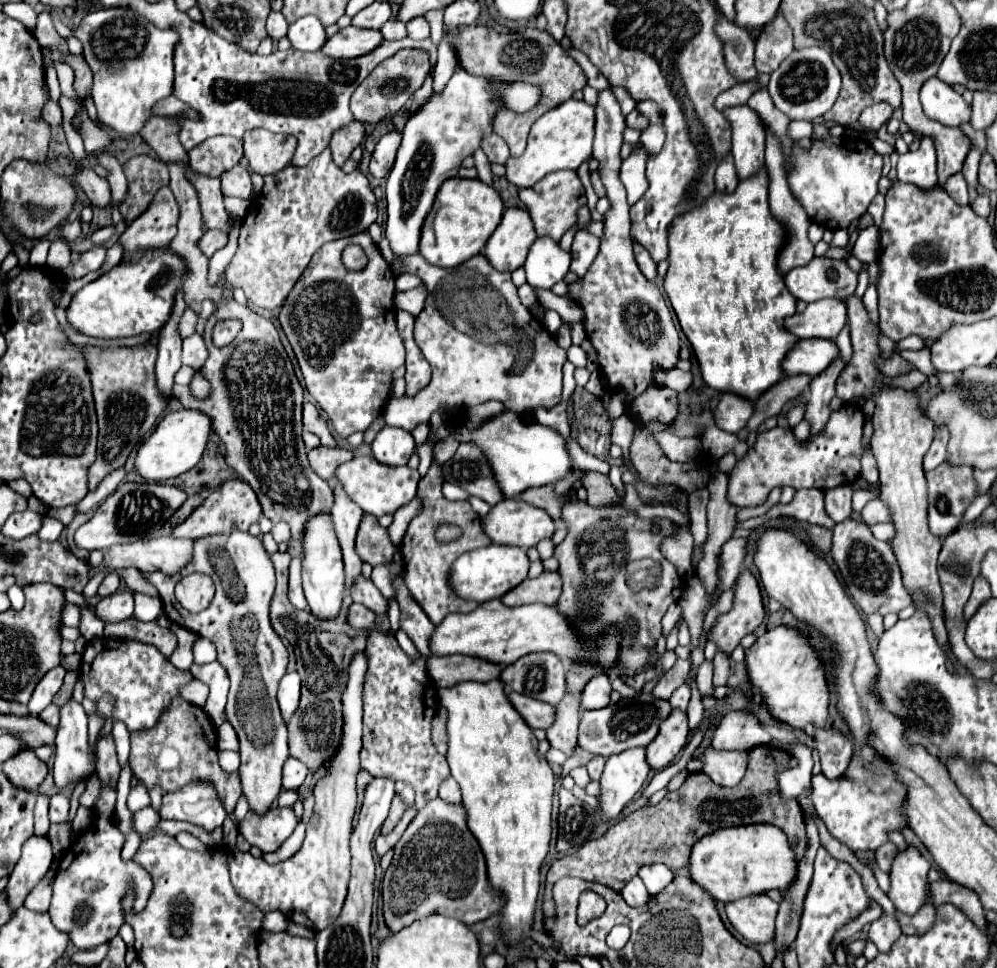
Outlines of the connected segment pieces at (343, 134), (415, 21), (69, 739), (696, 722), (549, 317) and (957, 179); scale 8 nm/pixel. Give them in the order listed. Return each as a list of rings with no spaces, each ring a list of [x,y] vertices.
[[[353,121],[353,125],[347,125],[345,129],[333,133],[329,147],[333,151],[333,161],[337,167],[343,167],[343,163],[351,157],[351,151],[361,145],[363,137],[365,137],[365,127],[361,121]]]
[[[413,17],[411,21],[407,21],[407,35],[411,39],[429,37],[429,23],[425,21],[425,17]]]
[[[69,699],[59,711],[59,725],[55,733],[55,785],[65,791],[71,789],[93,769],[87,751],[87,715],[81,703]]]
[[[695,683],[691,685],[691,701],[687,707],[687,715],[689,715],[689,729],[697,729],[703,721],[703,715],[705,715],[705,709],[703,709],[703,703],[701,703]]]
[[[547,311],[544,316],[543,324],[550,333],[555,333],[562,325],[562,319],[557,312]]]
[[[961,173],[949,177],[949,181],[947,181],[943,187],[945,187],[945,191],[947,191],[959,205],[961,205],[961,203],[963,203],[963,205],[967,203],[967,183],[965,183],[965,179],[963,179]]]

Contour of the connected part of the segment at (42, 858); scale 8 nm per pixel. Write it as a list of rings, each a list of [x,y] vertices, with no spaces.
[[[31,835],[21,849],[21,859],[15,863],[13,873],[9,875],[7,895],[13,905],[13,909],[19,909],[33,885],[47,873],[49,865],[53,861],[51,843],[47,837]]]

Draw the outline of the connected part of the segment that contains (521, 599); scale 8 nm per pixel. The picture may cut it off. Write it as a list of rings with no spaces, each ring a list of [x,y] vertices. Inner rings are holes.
[[[543,571],[537,579],[525,579],[517,589],[511,589],[501,597],[501,603],[507,607],[519,607],[527,603],[545,603],[555,605],[561,595],[561,577],[559,573]]]

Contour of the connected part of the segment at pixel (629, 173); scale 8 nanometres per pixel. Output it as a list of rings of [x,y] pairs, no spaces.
[[[639,145],[639,149],[635,147],[633,153],[623,161],[621,165],[621,183],[627,189],[627,203],[635,205],[641,195],[645,195],[647,191],[647,178],[646,178],[646,163],[647,151],[643,145]]]

